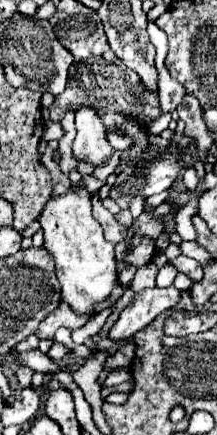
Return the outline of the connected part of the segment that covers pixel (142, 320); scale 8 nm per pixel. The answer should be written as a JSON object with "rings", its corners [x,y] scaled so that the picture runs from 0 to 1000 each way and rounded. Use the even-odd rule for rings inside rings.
{"rings":[[[714,657],[696,667],[659,667],[650,676],[622,676],[604,699],[567,708],[548,736],[512,749],[502,777],[521,782],[613,777],[613,768],[631,768],[650,754],[696,745],[733,722],[806,708],[816,694],[834,690],[834,676],[843,667],[816,667],[806,657],[779,662]]]}

